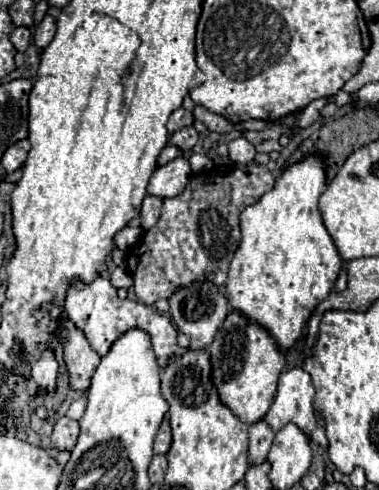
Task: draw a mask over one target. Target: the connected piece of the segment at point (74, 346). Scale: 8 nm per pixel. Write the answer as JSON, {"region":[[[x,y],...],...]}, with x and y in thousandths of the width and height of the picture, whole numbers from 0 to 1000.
{"region":[[[208,669],[177,673],[166,702],[166,735],[182,755],[182,776],[198,796],[219,796],[235,788],[235,776],[261,743],[261,722],[235,706],[224,682]]]}

